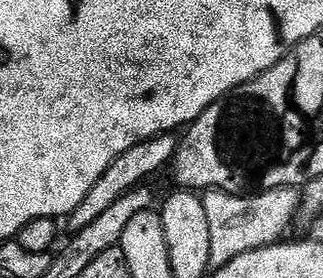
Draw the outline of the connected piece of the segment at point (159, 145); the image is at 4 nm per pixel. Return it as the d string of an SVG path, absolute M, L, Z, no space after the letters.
M171 132L160 133L148 141L130 147L130 151L122 151L122 155L118 155L118 159L114 159L114 163L110 163L110 167L106 167L106 171L102 171L98 183L94 183L94 187L90 187L90 191L86 191L86 199L82 199L78 203L78 207L74 207L74 211L68 214L67 232L74 234L82 231L82 227L94 223L94 219L98 219L98 215L102 215L111 205L118 203L118 199L122 199L122 195L148 183L148 180L159 169L167 170L176 156L178 146L180 146L180 137L175 132Z

